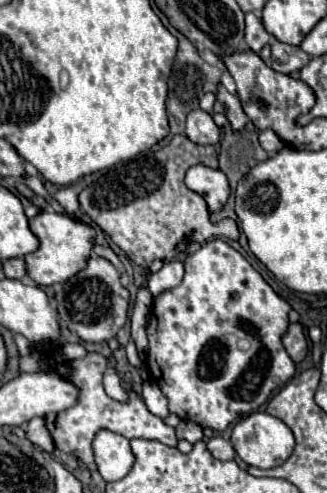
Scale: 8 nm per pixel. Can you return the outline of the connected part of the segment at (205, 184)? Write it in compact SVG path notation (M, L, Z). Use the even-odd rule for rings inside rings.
M192 166L186 172L186 186L206 198L210 212L220 210L230 196L226 174L222 170L212 170L210 166Z

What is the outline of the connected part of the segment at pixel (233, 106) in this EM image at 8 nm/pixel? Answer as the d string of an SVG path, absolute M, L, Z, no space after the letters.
M218 86L218 100L224 104L224 114L232 124L232 130L238 132L248 124L248 116L242 110L238 96L232 96L224 86Z

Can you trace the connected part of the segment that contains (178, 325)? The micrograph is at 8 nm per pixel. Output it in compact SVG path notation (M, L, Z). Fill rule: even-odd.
M222 240L206 242L200 250L188 254L184 258L184 270L180 286L154 296L152 318L146 326L148 354L144 364L150 378L154 378L168 398L168 410L172 414L196 422L202 428L226 430L238 416L258 410L274 388L294 376L296 366L282 344L290 326L288 314L292 306L264 282L242 254Z

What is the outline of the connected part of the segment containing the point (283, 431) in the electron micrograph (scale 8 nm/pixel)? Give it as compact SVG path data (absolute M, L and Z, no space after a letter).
M252 412L246 418L242 418L234 430L232 430L232 446L236 450L236 454L248 464L248 466L256 466L256 468L274 468L280 466L282 462L288 460L288 456L294 450L294 436L292 430L278 418L266 414L266 412Z

